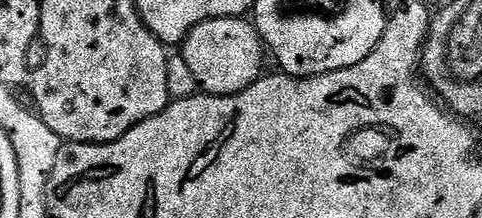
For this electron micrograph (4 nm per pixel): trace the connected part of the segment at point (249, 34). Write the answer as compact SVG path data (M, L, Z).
M220 17L199 23L185 36L179 55L187 63L187 67L191 67L197 80L198 90L210 97L230 97L242 93L244 89L251 87L260 79L263 75L261 64L264 63L265 57L267 61L267 50L260 35L257 34L256 24L245 17Z

